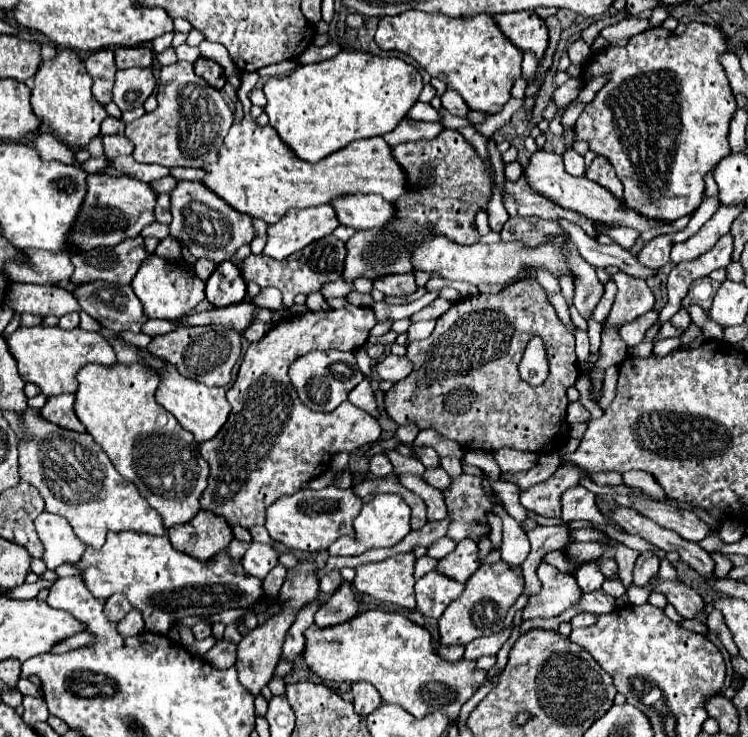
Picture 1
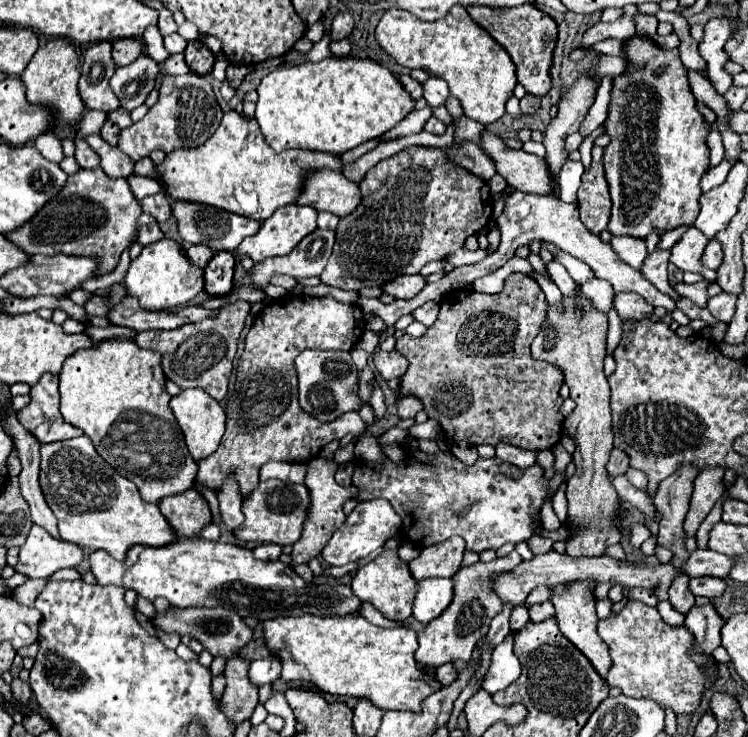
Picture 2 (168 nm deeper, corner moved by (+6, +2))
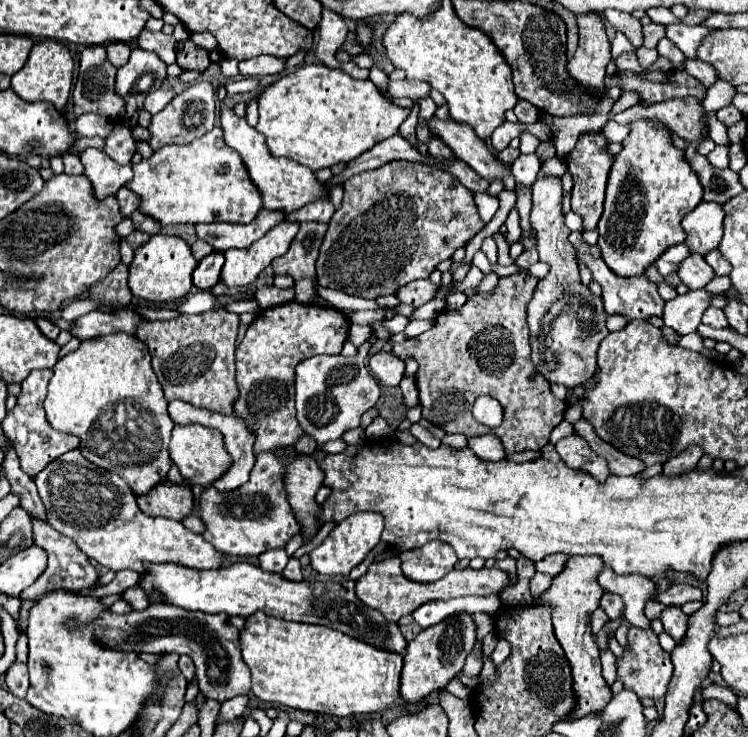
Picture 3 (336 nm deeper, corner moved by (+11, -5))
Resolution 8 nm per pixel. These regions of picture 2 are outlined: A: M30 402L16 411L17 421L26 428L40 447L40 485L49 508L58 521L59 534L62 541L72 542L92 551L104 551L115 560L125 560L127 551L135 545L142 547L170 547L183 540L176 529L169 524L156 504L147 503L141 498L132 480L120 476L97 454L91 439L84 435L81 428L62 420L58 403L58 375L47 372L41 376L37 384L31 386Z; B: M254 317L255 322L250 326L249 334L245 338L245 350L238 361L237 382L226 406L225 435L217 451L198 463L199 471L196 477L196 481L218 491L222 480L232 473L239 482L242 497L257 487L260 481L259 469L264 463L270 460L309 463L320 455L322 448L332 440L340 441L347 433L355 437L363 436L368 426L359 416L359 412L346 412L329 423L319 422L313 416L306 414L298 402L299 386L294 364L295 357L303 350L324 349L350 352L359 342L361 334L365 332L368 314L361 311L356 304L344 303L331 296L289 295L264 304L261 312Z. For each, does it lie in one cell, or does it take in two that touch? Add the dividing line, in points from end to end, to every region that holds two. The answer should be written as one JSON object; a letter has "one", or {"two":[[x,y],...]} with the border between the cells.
{"A":{"two":[[83,435],[44,443],[41,446]]},"B":"one"}

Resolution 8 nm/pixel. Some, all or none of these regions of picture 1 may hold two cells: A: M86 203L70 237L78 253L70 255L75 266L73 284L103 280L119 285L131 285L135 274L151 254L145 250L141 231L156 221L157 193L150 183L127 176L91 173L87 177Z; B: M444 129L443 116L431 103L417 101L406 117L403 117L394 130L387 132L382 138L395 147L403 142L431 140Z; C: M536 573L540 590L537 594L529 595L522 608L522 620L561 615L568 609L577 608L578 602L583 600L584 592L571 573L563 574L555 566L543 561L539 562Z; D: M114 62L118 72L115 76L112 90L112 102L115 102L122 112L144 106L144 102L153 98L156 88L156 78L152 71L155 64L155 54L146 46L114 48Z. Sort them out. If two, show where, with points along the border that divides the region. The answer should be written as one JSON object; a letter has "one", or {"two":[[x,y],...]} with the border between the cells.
{"A":{"two":[[140,235],[126,237],[114,245],[97,246],[92,249],[78,251]]},"B":{"two":[[406,116],[412,120],[434,121],[443,126]]},"C":"one","D":{"two":[[151,67],[134,66],[118,70]]}}

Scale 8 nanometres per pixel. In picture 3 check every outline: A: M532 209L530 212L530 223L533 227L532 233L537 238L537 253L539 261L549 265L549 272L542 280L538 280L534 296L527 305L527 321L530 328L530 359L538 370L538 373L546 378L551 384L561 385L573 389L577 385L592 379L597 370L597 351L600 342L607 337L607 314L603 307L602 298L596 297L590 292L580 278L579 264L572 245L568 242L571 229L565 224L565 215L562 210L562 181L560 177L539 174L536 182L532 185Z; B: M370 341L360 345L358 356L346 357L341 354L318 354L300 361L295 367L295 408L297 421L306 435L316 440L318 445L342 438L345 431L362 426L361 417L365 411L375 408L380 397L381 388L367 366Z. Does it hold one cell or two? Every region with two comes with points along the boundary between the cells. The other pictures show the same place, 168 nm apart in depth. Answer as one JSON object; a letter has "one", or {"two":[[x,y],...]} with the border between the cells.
{"A":"one","B":"one"}

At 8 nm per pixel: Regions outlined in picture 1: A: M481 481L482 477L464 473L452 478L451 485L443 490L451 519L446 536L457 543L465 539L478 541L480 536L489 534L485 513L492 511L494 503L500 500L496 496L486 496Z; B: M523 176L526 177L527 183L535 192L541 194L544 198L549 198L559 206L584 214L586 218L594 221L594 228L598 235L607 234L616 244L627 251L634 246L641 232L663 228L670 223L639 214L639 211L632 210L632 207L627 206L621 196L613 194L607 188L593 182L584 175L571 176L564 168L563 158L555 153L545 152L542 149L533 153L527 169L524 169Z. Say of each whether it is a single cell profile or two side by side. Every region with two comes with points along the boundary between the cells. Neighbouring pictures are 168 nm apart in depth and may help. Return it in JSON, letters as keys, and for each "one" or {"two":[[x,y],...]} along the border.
{"A":"one","B":{"two":[[594,222],[597,221],[611,226],[628,226],[640,232]]}}

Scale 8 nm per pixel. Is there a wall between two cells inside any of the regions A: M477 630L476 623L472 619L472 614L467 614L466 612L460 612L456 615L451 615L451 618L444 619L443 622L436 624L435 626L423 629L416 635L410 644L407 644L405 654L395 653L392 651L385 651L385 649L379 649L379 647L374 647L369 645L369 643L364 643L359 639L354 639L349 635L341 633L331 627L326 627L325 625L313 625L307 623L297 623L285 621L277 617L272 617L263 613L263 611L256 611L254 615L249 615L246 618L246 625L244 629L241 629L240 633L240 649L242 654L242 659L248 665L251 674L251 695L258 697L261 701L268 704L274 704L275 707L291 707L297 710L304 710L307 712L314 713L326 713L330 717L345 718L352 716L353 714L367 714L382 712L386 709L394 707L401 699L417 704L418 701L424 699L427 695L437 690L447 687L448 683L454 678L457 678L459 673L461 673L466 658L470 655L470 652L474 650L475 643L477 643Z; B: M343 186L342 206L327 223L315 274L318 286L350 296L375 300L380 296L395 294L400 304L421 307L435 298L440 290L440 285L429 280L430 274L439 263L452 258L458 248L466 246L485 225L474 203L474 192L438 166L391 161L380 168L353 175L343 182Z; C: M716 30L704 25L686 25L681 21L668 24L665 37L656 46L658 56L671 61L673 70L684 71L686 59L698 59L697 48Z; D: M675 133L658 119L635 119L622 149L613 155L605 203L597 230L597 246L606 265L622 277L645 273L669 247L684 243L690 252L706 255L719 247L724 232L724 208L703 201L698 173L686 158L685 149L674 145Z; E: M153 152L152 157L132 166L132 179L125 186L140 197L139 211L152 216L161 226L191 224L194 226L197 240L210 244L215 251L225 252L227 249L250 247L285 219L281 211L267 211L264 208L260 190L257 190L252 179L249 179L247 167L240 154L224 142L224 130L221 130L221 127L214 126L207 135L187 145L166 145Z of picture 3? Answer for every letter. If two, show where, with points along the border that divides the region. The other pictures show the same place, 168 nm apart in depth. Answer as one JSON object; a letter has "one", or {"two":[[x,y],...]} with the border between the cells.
{"A":{"two":[[403,654],[399,682],[399,695],[402,698]]},"B":{"two":[[428,279],[411,280],[402,285],[395,294]]},"C":{"two":[[665,37],[667,36],[687,58]]},"D":{"two":[[702,201],[680,222],[685,235],[684,242]]},"E":{"two":[[263,207],[250,222],[199,222],[194,226]]}}

